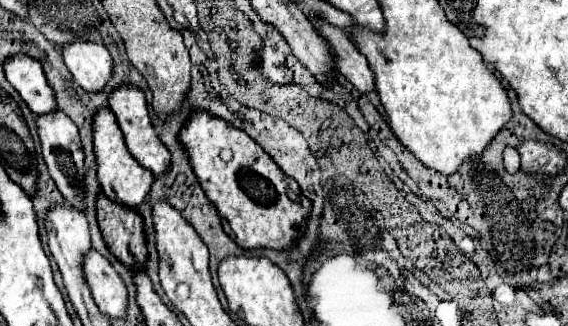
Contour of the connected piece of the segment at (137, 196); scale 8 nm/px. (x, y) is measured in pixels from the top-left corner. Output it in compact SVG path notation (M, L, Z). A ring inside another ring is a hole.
M107 107L99 109L95 115L93 143L95 143L97 173L99 173L99 183L101 183L103 195L107 195L107 199L113 199L113 203L121 203L125 207L135 207L135 209L139 209L145 201L149 201L153 175L133 159L133 155L129 153L129 149L125 145L125 137L115 121L115 115Z

